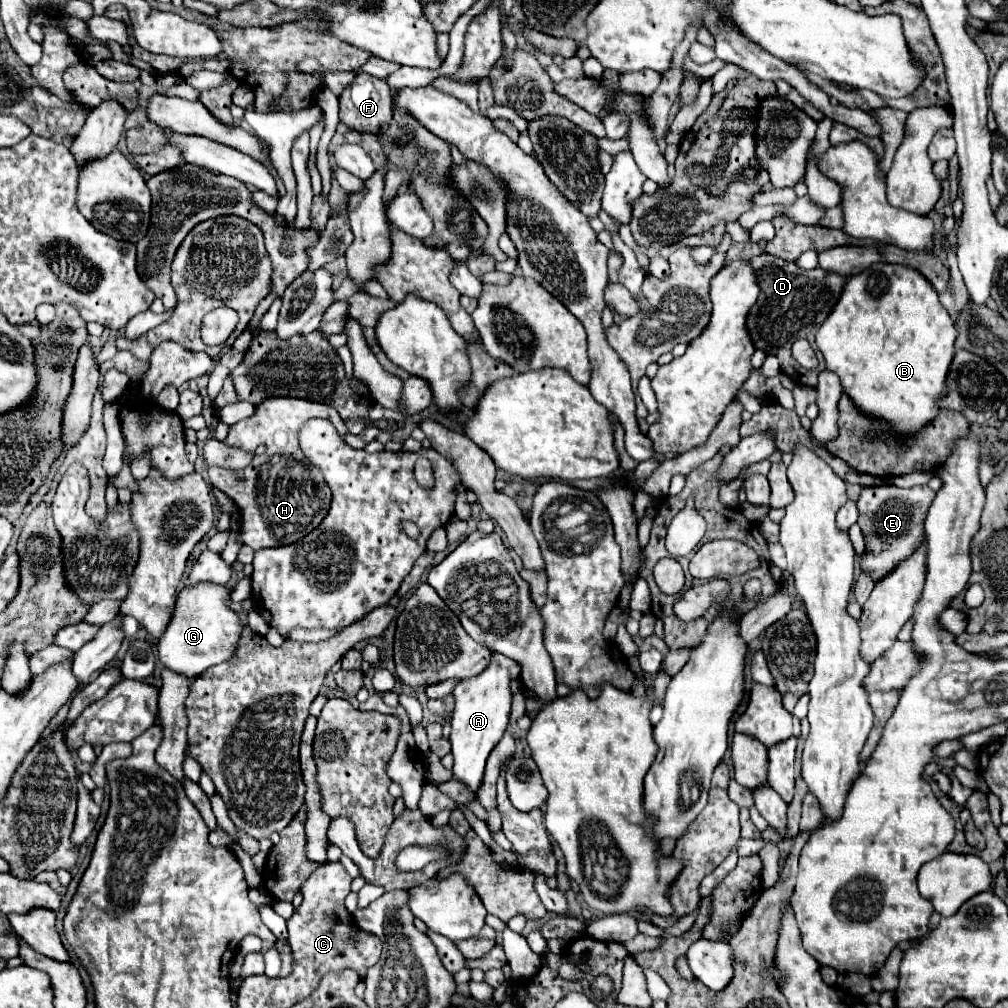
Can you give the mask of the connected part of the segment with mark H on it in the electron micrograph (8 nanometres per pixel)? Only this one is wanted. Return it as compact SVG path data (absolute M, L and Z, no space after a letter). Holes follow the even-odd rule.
M266 398L262 406L256 406L250 418L236 422L224 438L226 446L238 446L242 450L254 452L260 444L266 444L266 456L254 456L250 466L234 476L230 476L230 472L222 470L220 466L210 466L208 478L214 488L230 496L240 508L238 512L244 522L242 540L252 550L294 544L308 532L312 532L328 514L332 498L330 488L326 486L324 476L310 472L308 460L298 446L298 430L308 418L330 420L352 448L364 448L380 432L376 426L366 426L358 436L352 436L340 414L330 404L310 402L302 398ZM238 478L244 478L244 482L238 482Z

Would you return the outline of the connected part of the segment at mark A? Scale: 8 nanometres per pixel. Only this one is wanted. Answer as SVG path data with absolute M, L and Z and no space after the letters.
M492 652L492 662L490 666L474 676L460 680L454 690L454 714L452 714L452 754L454 754L454 766L452 774L456 780L460 780L474 796L478 794L478 788L482 786L484 778L484 764L490 754L490 750L498 744L502 738L506 726L508 726L508 716L510 716L510 704L512 704L512 692L510 692L510 680L520 676L520 666L518 662Z

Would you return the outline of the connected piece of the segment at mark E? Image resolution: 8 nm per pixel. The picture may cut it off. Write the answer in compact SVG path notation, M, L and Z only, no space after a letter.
M864 486L858 498L860 518L858 524L866 542L866 556L862 558L862 568L870 570L874 580L888 574L900 560L910 556L924 534L924 518L934 500L934 492L928 486Z

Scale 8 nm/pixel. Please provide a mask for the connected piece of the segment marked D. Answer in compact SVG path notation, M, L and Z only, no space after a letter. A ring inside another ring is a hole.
M768 252L754 256L748 262L750 262L750 266L754 266L754 270L758 274L758 286L760 286L758 302L750 308L750 314L746 318L746 328L748 328L750 340L754 342L754 346L758 350L764 350L766 354L780 354L780 350L782 350L782 360L780 360L782 370L790 378L798 378L798 380L794 380L796 384L816 386L814 378L826 366L824 366L824 357L816 346L814 334L818 332L818 328L826 320L826 316L832 312L846 278L826 272L822 268L804 272L794 262L786 262L782 258L770 256ZM790 338L792 338L792 344L798 338L806 338L810 342L817 358L820 358L820 366L816 370L806 370L796 364L796 360L790 356L790 346L792 346Z

